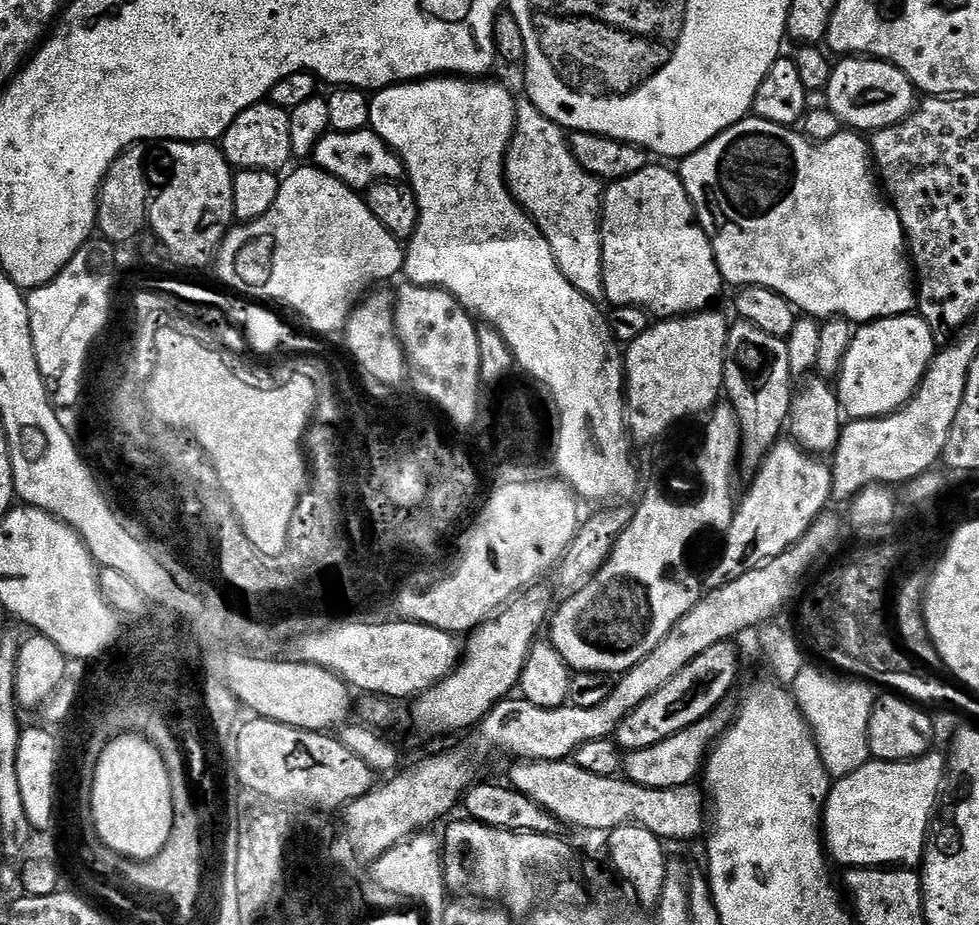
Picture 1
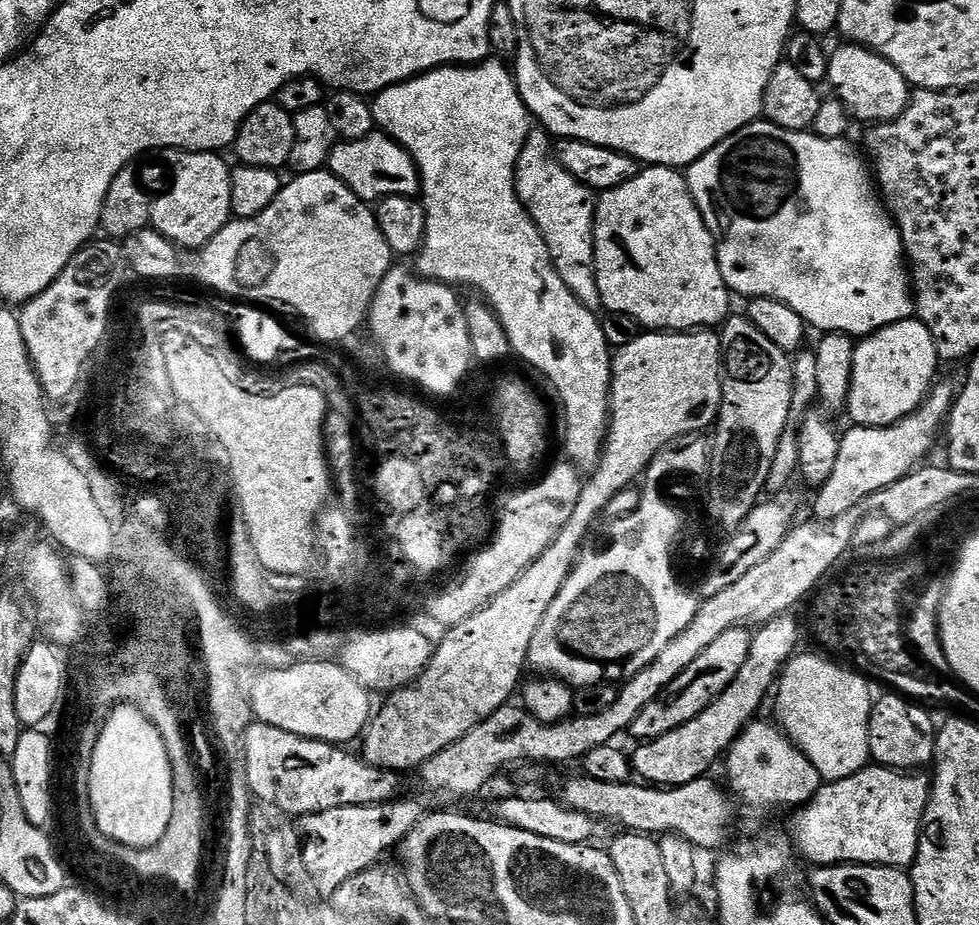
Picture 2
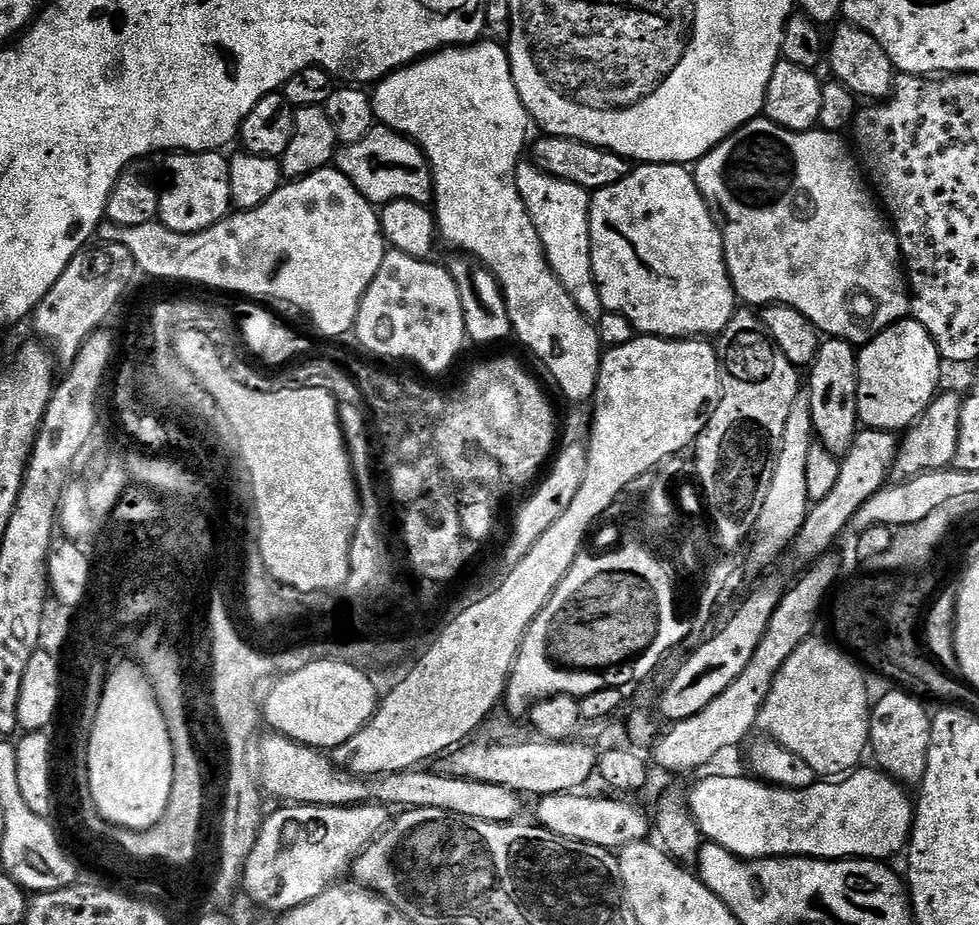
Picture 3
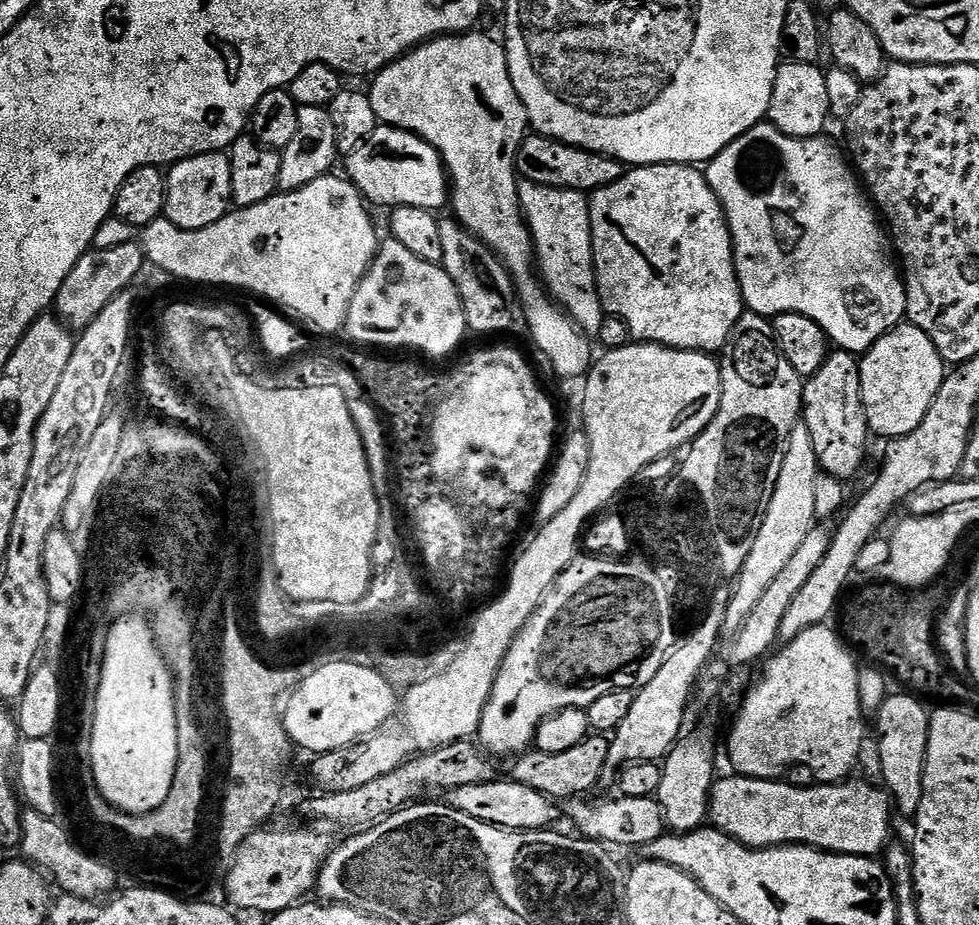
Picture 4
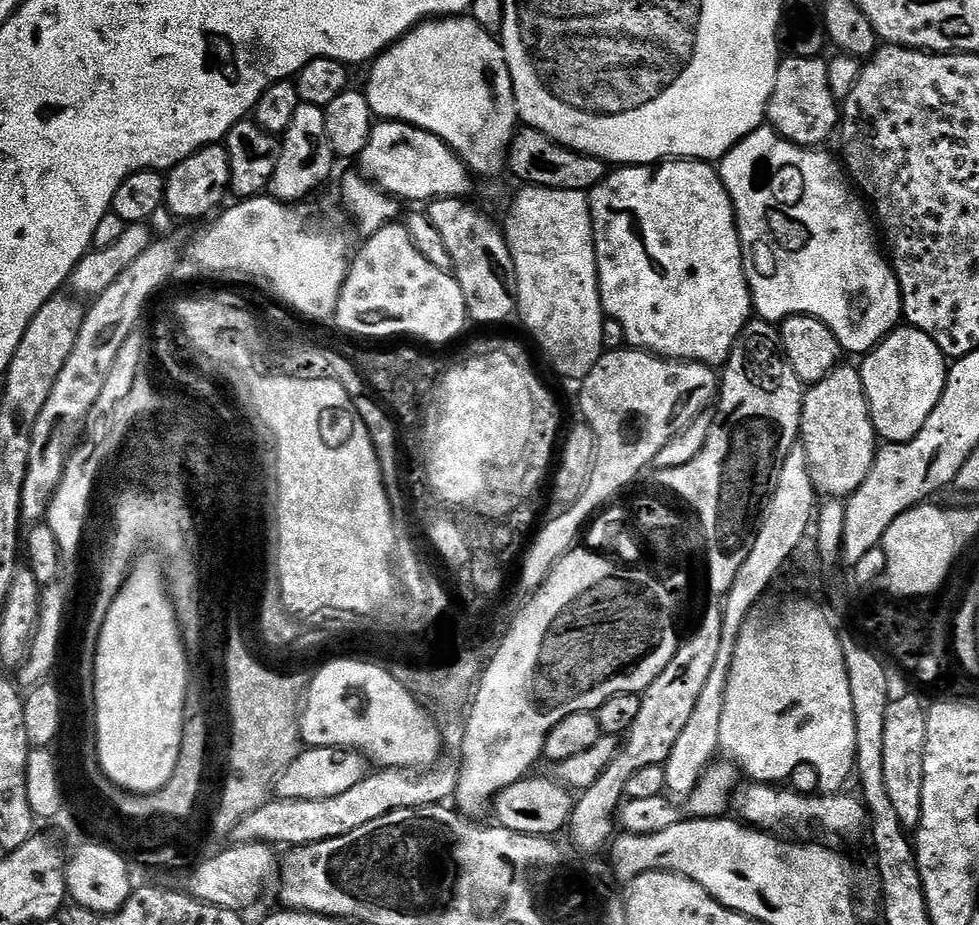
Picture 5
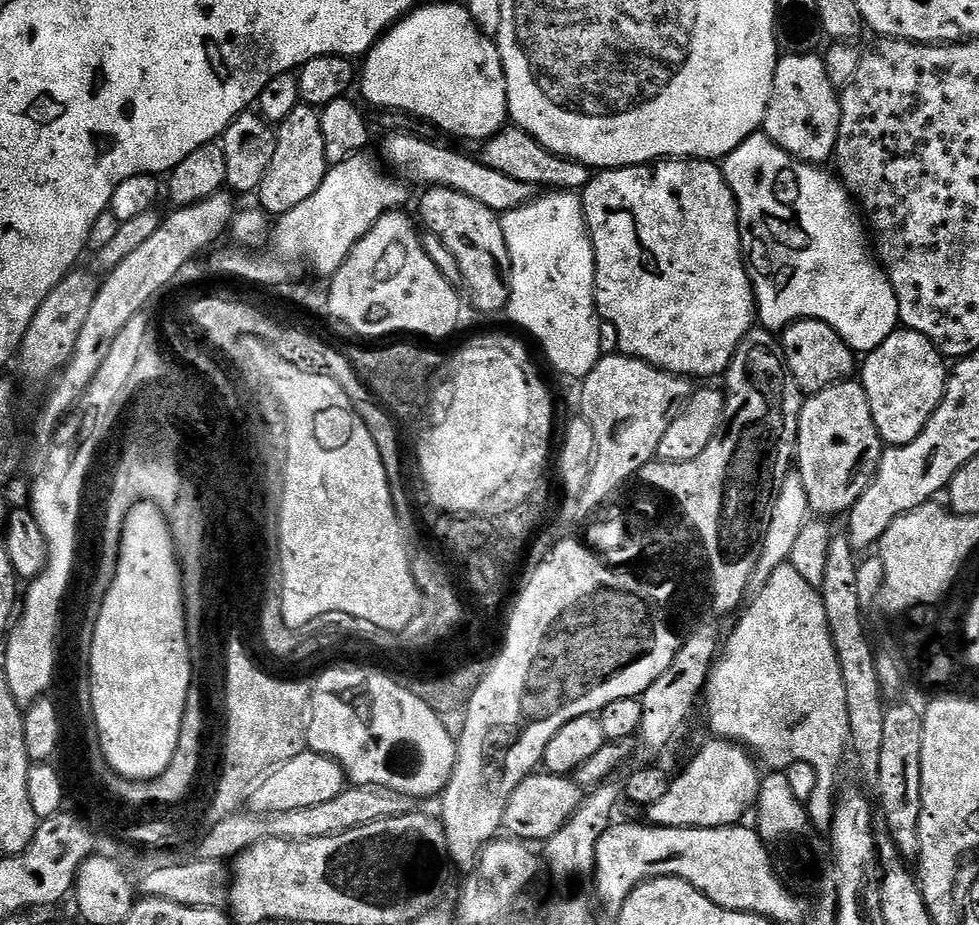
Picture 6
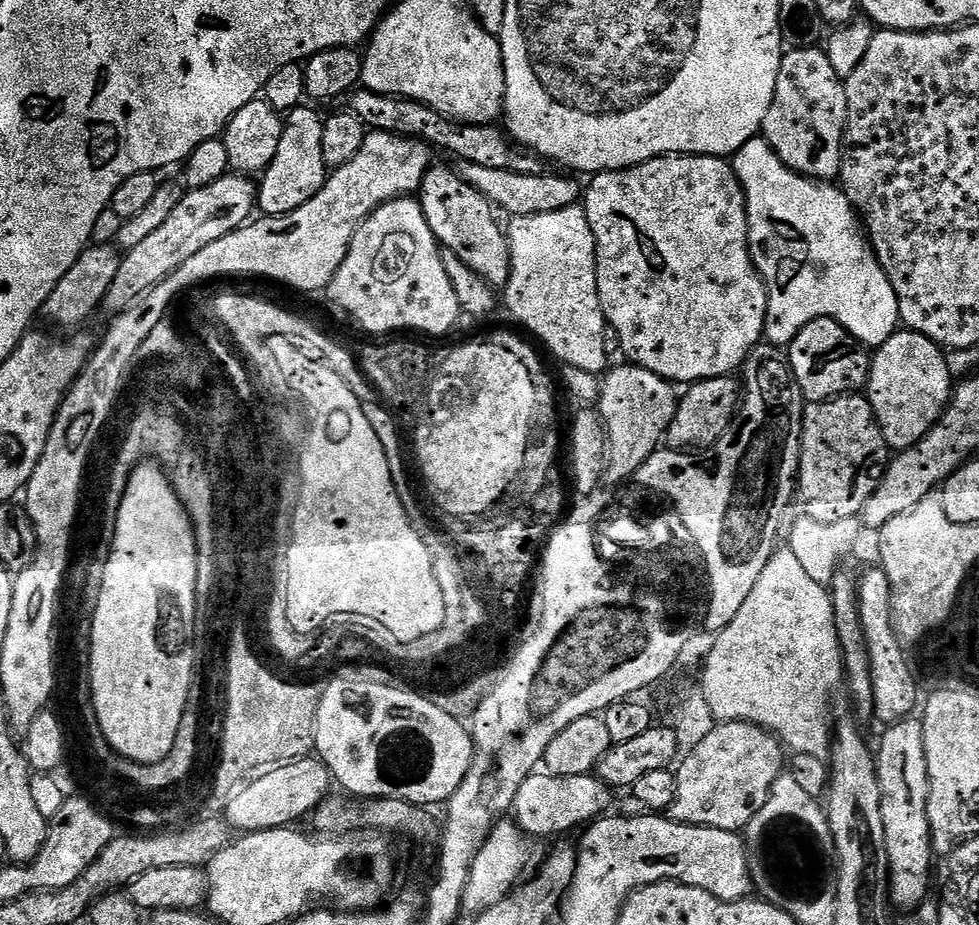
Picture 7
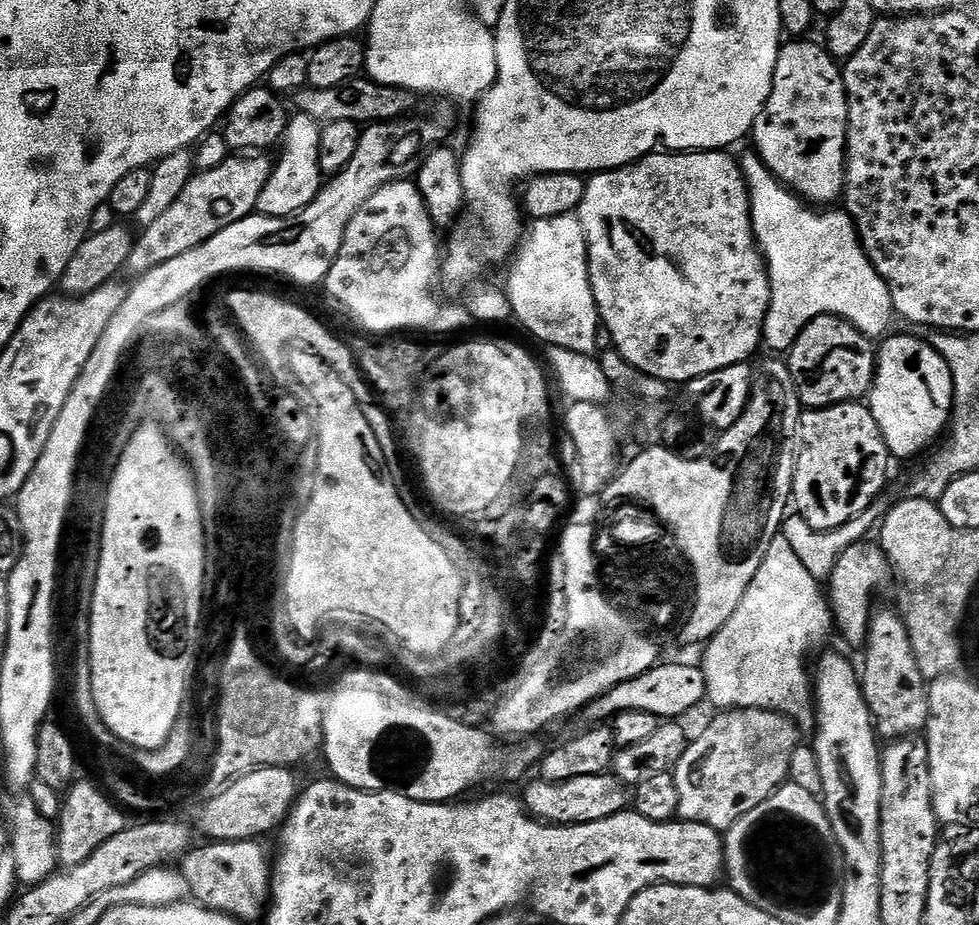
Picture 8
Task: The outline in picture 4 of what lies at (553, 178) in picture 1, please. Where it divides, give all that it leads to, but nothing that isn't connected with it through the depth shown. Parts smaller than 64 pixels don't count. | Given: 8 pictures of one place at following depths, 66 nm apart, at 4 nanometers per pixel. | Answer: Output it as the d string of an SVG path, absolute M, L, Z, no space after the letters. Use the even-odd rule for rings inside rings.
M524 180L520 184L520 209L524 211L524 218L528 221L528 228L532 232L534 264L538 269L538 276L543 287L550 293L553 301L559 304L575 322L581 332L596 334L599 333L606 313L600 305L600 292L596 289L596 267L592 261L592 227L588 202L589 197L583 192L551 188L529 180Z

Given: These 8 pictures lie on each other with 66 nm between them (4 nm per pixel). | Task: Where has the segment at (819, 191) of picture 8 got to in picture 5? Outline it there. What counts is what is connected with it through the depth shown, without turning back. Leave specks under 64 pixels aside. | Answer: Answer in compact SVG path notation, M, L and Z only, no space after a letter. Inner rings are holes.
M817 57L781 59L766 120L782 138L798 146L814 148L823 145L823 140L838 128L838 101L830 90L827 63Z

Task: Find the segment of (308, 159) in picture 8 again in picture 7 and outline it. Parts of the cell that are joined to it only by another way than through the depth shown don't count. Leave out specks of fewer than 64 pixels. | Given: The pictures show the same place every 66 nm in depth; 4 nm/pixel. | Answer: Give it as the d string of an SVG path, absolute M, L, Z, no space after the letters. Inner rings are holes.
M312 106L293 108L283 117L284 129L282 142L278 142L278 154L274 154L274 162L270 162L258 180L258 208L264 216L288 216L306 206L306 202L322 190L330 175L322 158L324 116L308 107Z

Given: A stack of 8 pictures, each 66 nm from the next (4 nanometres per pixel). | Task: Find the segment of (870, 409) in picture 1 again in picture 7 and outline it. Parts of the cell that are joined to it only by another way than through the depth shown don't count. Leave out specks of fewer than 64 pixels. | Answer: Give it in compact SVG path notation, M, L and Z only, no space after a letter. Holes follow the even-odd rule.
M898 330L870 360L866 395L889 449L914 446L940 420L954 391L954 377L940 345L911 330Z

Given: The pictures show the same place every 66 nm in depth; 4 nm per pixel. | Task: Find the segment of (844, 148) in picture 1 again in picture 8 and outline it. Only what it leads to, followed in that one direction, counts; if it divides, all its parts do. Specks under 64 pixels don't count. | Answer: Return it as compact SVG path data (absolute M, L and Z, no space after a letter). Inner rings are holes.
M755 154L743 157L740 169L744 171L748 197L752 203L752 232L756 235L756 245L768 266L772 291L770 306L764 319L763 347L768 347L772 354L786 354L794 346L804 327L819 316L840 316L849 320L863 336L883 337L889 331L887 328L891 326L892 320L894 321L890 290L878 270L874 270L864 243L856 233L856 224L847 211L817 210L787 188Z

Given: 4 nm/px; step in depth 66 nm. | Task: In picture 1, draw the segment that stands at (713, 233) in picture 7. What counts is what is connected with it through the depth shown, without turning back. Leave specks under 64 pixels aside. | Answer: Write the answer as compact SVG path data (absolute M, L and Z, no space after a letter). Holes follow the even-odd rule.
M649 166L638 170L638 174L630 174L630 178L611 181L604 188L600 241L604 300L617 308L643 308L656 318L691 316L693 312L711 309L720 291L726 288L726 281L714 258L710 238L696 219L696 207L686 194L686 186L673 169L671 172L668 168Z

